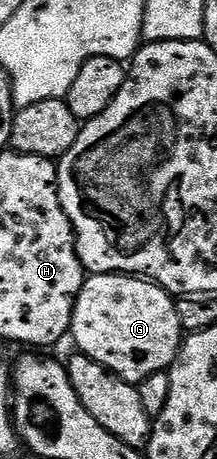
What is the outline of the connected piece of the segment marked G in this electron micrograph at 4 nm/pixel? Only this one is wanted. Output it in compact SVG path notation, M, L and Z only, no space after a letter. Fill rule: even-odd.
M95 273L87 276L78 293L69 336L78 344L77 352L137 387L148 375L167 372L179 355L184 331L174 302L162 286L141 276Z

